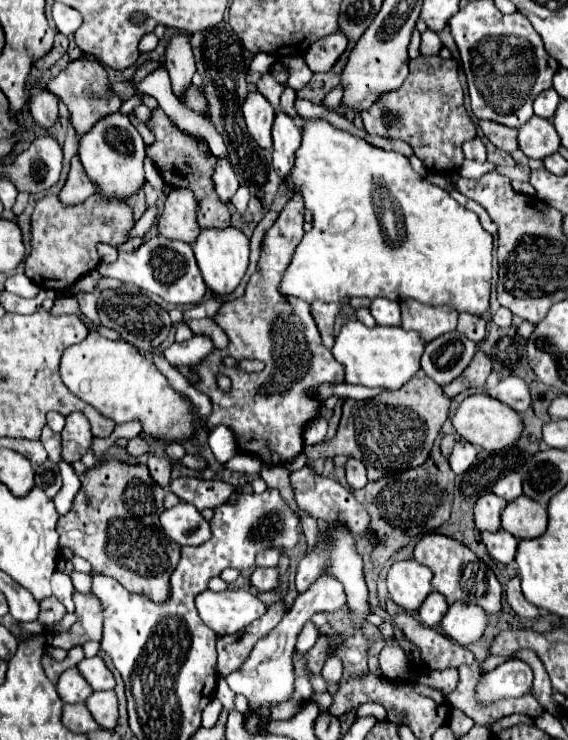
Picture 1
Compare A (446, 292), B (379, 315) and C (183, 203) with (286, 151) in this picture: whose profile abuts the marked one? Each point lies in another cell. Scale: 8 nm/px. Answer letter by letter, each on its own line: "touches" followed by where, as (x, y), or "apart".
A: touches (296, 151)
B: apart
C: apart

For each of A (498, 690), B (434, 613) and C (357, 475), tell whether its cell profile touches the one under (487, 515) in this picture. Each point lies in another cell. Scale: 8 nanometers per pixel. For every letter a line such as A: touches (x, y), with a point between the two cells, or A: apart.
A: apart
B: apart
C: apart

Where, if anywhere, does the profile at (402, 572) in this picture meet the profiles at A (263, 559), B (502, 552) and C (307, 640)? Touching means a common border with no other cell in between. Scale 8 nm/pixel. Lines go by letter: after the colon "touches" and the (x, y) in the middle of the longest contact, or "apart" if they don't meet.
A: apart
B: apart
C: apart

